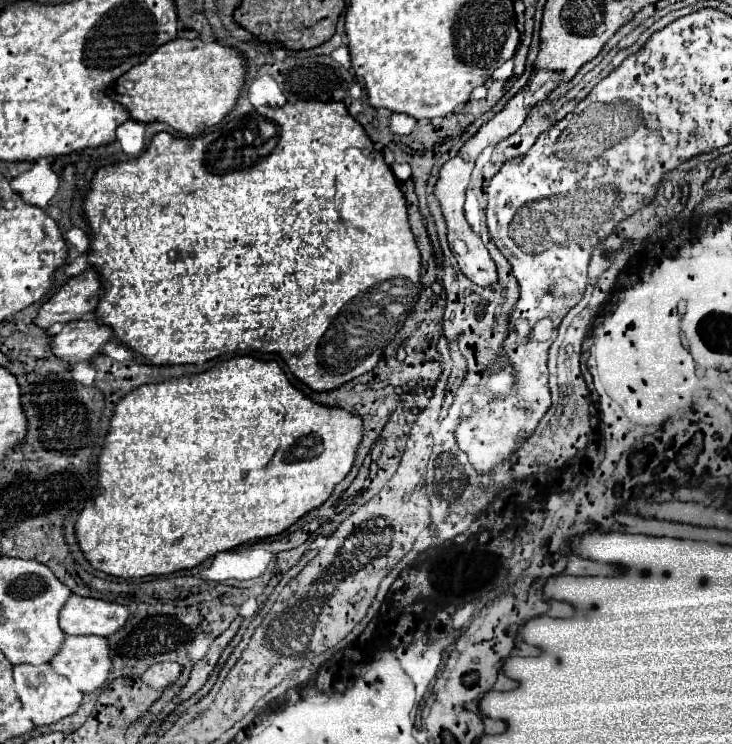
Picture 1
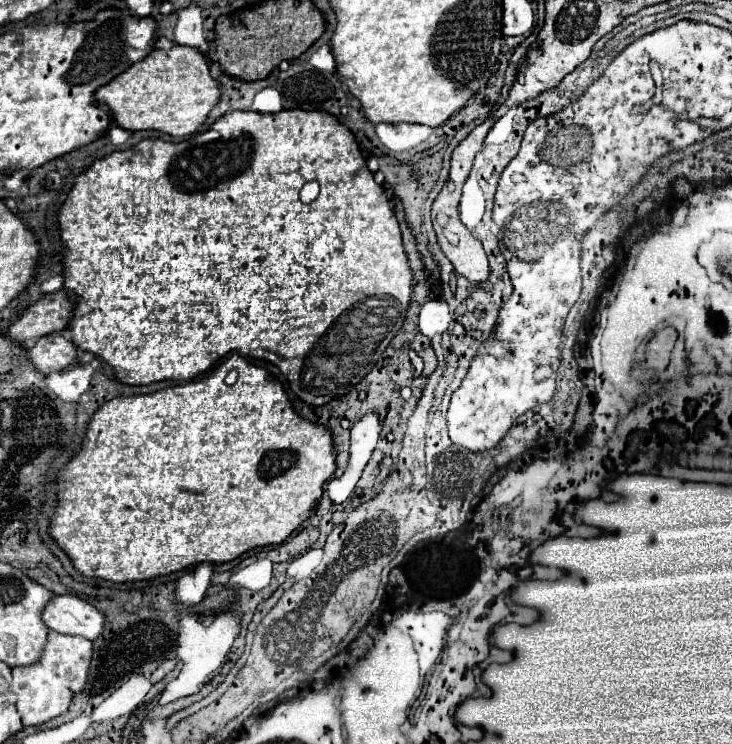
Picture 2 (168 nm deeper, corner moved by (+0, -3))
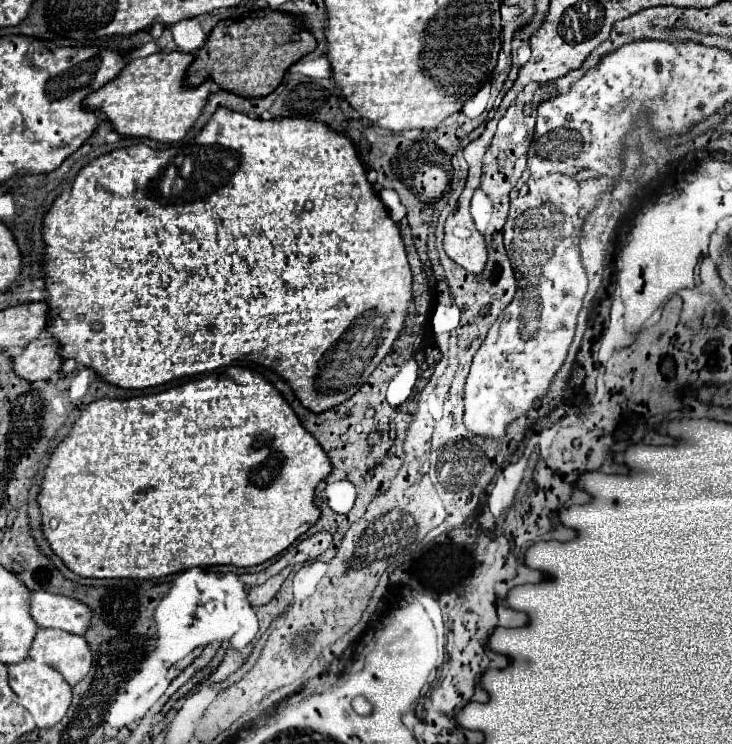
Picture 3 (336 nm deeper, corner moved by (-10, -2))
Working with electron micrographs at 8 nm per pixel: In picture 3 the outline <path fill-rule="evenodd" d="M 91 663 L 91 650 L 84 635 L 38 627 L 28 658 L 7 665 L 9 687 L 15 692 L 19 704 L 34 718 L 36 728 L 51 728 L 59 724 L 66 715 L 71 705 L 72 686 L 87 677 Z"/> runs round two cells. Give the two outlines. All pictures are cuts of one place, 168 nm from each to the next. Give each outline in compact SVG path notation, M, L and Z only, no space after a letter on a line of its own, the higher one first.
M38 627L28 657L57 670L69 686L83 681L92 663L90 646L84 635L55 628Z
M30 657L19 663L7 665L7 669L9 687L15 692L19 704L34 718L36 728L51 728L59 724L72 700L72 686L67 684L61 674L51 666L39 664Z

